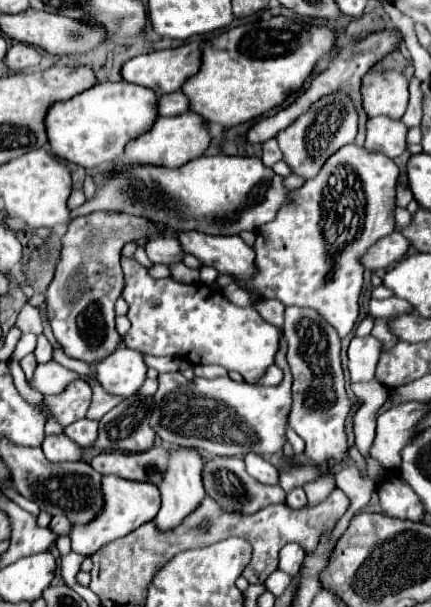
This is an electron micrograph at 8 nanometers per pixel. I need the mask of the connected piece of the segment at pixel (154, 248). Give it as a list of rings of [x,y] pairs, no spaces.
[[[157,236],[147,242],[147,256],[153,264],[175,264],[183,262],[185,252],[175,236]]]

